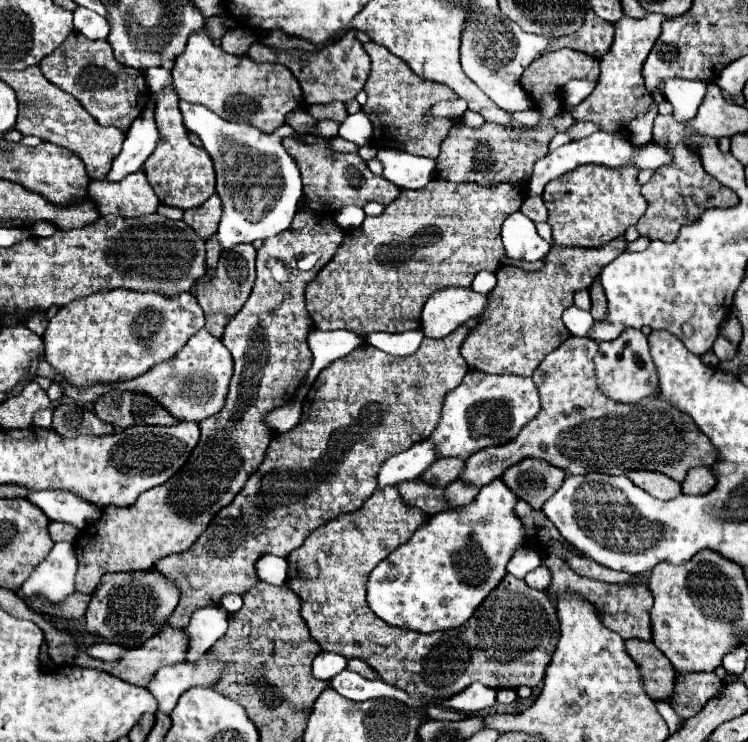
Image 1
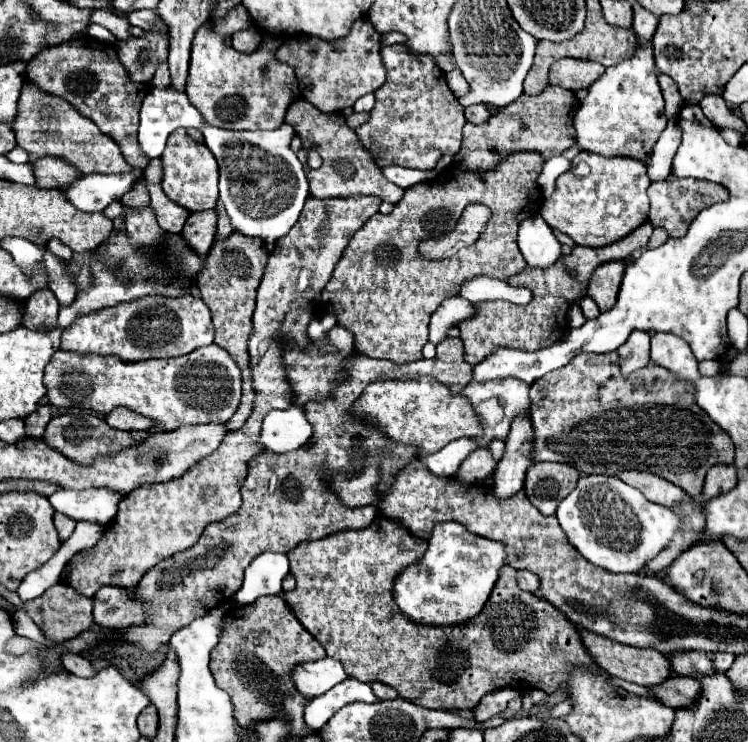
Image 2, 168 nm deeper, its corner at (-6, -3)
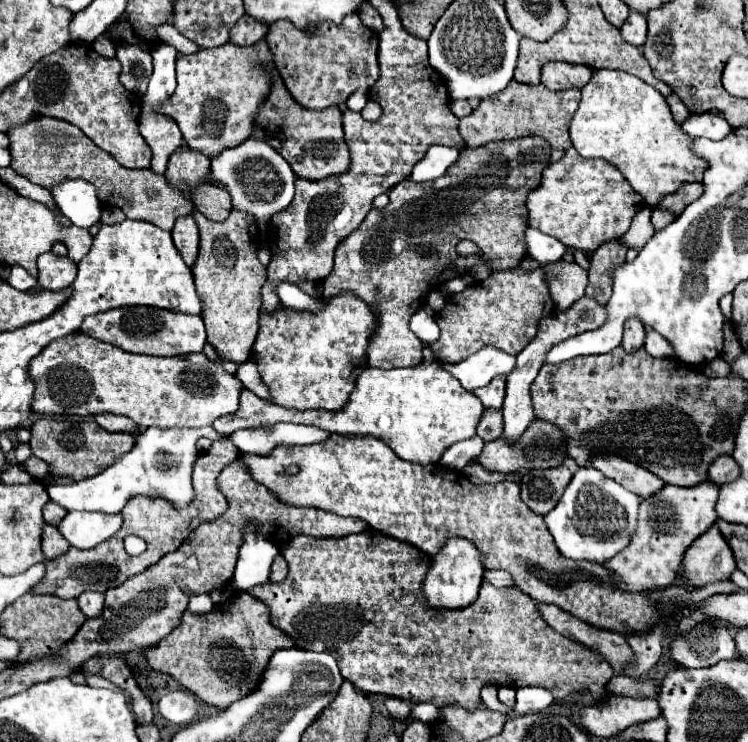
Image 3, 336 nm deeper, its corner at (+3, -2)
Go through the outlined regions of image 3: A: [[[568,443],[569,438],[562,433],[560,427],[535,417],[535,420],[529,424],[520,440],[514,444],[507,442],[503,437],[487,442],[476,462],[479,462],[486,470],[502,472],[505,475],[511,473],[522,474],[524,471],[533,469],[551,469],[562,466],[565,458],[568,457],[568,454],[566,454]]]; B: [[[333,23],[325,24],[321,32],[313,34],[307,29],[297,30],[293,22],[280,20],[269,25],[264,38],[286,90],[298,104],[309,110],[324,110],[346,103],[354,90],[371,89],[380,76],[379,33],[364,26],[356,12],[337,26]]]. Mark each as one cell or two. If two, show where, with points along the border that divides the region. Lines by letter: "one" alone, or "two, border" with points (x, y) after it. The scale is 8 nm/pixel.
A: one
B: one

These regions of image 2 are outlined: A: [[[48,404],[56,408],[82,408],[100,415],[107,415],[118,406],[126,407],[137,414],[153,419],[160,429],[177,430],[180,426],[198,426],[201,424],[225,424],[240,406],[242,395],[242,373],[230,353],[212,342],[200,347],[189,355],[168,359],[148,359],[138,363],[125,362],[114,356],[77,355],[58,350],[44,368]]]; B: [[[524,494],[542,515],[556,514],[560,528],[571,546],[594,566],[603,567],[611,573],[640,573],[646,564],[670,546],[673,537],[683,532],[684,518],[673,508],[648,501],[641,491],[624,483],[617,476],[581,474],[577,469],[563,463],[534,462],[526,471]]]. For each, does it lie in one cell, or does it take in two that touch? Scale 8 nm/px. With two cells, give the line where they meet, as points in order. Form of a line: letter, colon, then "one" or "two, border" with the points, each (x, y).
A: one
B: two, border (581, 474), (577, 478), (573, 489), (557, 505), (555, 513)

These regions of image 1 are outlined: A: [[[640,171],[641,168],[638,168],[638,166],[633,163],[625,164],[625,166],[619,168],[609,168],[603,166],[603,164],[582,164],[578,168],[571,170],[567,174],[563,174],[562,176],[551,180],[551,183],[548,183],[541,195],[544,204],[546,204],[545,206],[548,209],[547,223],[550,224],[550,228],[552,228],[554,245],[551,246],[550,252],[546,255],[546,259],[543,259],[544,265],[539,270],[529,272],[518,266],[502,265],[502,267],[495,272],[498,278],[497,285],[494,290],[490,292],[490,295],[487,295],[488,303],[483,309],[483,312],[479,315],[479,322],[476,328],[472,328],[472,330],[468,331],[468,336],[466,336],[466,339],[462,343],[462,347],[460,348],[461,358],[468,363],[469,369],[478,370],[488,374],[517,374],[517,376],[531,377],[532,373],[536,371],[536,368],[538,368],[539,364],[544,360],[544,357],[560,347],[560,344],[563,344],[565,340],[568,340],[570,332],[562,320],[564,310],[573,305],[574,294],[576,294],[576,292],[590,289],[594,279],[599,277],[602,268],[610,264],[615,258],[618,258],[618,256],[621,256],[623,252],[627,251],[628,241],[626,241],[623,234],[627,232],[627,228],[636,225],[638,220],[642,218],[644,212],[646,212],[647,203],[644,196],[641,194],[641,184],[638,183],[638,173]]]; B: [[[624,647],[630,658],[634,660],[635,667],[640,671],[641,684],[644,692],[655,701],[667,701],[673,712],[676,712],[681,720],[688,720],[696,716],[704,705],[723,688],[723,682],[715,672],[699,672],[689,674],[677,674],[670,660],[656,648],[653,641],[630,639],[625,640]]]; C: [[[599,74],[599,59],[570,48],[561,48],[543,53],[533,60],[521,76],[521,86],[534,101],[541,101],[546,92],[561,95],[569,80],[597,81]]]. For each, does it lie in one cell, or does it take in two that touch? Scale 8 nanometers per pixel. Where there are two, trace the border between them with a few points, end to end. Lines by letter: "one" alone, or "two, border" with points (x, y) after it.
A: two, border (622, 235), (618, 235), (597, 247), (554, 245)
B: two, border (677, 674), (673, 679), (673, 687), (668, 700)
C: one

